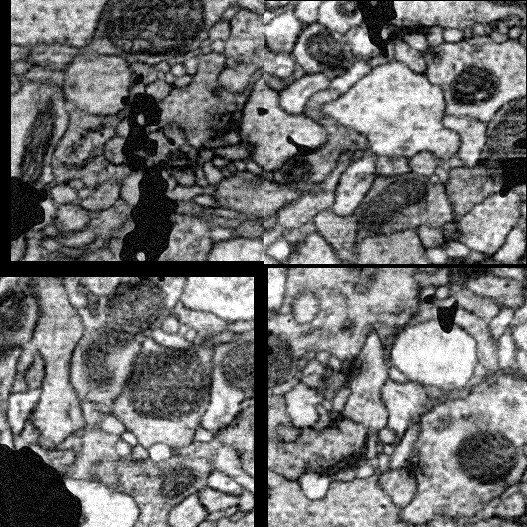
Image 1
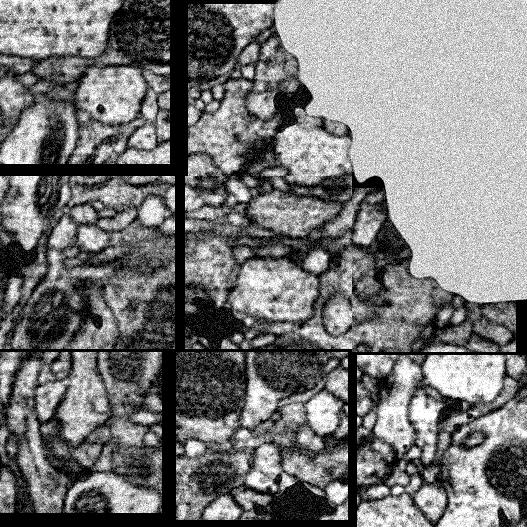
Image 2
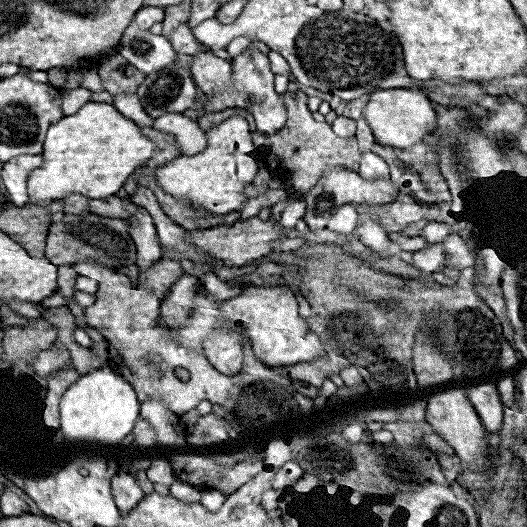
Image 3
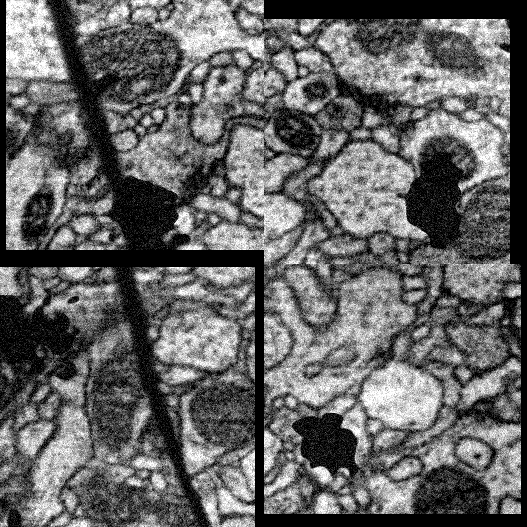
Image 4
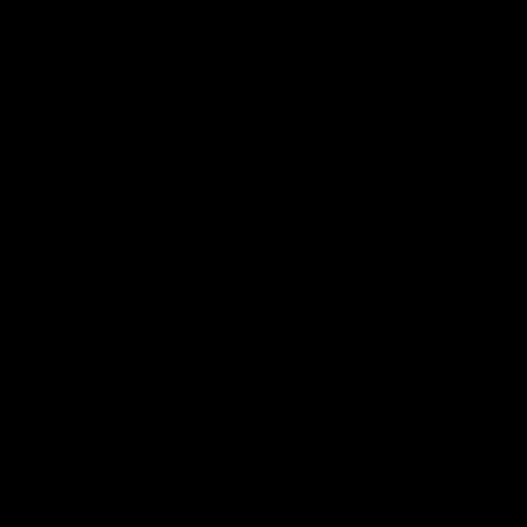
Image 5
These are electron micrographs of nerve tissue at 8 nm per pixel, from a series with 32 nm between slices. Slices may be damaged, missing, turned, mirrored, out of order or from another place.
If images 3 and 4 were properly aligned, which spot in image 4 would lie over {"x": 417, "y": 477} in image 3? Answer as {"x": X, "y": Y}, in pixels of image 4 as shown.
{"x": 100, "y": 513}

